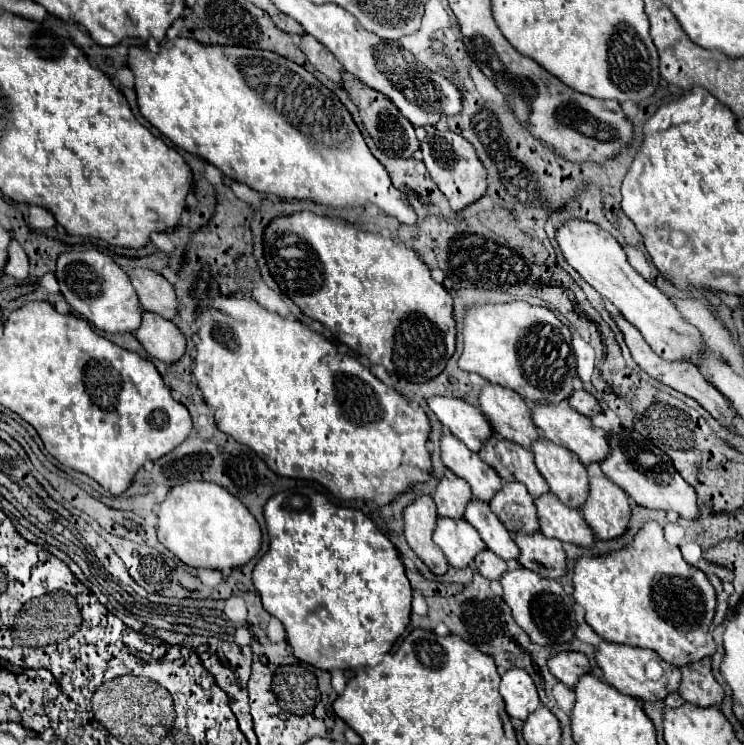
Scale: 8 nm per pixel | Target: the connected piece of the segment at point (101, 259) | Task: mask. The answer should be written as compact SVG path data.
M99 250L65 252L57 260L55 276L61 282L61 294L65 296L69 306L85 316L95 328L113 334L135 332L139 328L143 308L139 306L137 292L131 286L129 276L107 254Z

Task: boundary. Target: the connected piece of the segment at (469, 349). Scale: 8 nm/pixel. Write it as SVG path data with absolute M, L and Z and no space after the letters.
M507 302L507 304L485 304L465 312L465 350L459 358L459 368L465 372L475 372L499 384L503 388L515 390L521 398L545 404L561 404L573 392L573 378L577 376L577 362L571 348L569 328L547 308L531 306L527 302Z

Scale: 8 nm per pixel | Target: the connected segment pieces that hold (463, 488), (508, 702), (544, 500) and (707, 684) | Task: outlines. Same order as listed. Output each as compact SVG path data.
M447 474L439 480L437 490L433 492L433 500L437 504L437 512L443 518L453 518L453 520L463 520L467 504L473 500L471 488L467 486L465 480Z
M511 668L503 674L499 692L505 700L505 710L511 718L527 720L527 716L539 708L539 696L535 682L521 668Z
M553 494L541 496L537 500L537 514L543 536L557 538L561 542L571 542L583 548L593 548L595 536L581 512L575 508L567 508Z
M703 658L687 666L681 666L681 674L683 680L679 686L679 694L683 700L701 708L719 706L723 702L725 692L719 686L719 682L713 678L711 658Z

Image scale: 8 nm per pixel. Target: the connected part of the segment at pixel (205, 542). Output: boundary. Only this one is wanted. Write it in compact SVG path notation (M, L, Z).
M211 482L175 486L159 510L159 542L191 568L237 568L261 550L261 528L253 514L227 490Z

